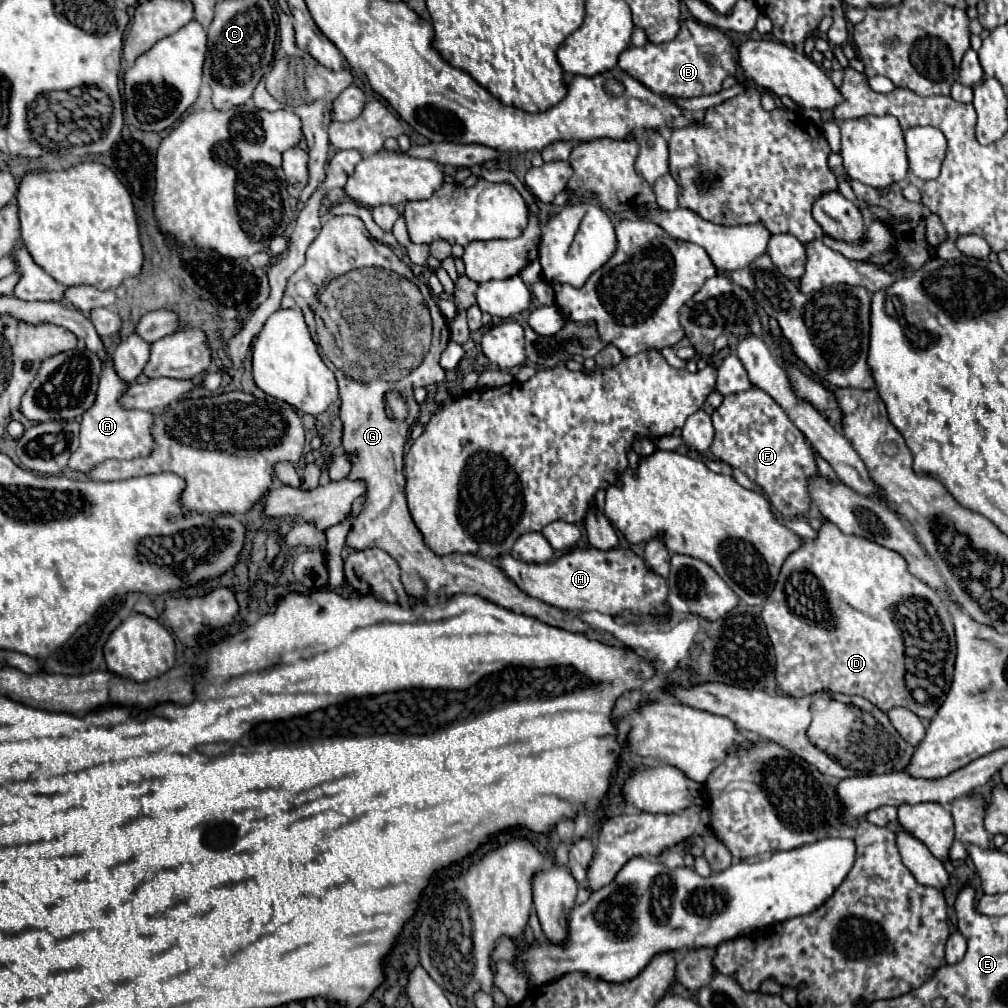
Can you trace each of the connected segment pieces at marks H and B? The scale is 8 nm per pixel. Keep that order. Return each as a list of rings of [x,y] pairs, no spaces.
[[[573,547],[549,563],[527,563],[515,559],[511,553],[497,557],[499,569],[529,597],[561,609],[585,609],[599,613],[619,613],[621,609],[657,609],[661,619],[667,617],[667,583],[661,575],[651,571],[643,557],[633,549],[613,547],[607,551],[595,547]]]
[[[685,19],[681,21],[679,33],[673,41],[659,45],[647,41],[643,47],[631,45],[629,49],[625,49],[625,53],[621,53],[619,57],[619,67],[657,95],[701,97],[719,93],[723,81],[735,75],[737,65],[733,51],[733,41],[725,31],[699,23],[697,19]]]

